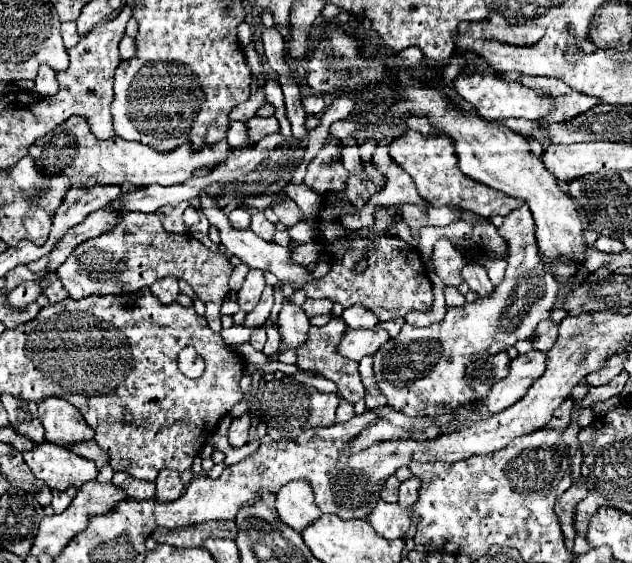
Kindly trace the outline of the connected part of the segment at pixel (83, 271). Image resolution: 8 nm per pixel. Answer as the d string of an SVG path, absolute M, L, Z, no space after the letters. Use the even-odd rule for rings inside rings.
M126 213L120 225L116 225L110 233L78 245L76 251L70 253L66 263L62 263L56 273L72 299L140 291L162 277L184 279L194 287L198 299L202 299L202 303L206 305L204 317L208 325L216 333L220 333L220 305L230 291L228 277L232 273L232 265L226 255L202 245L192 235L168 233L156 213Z

